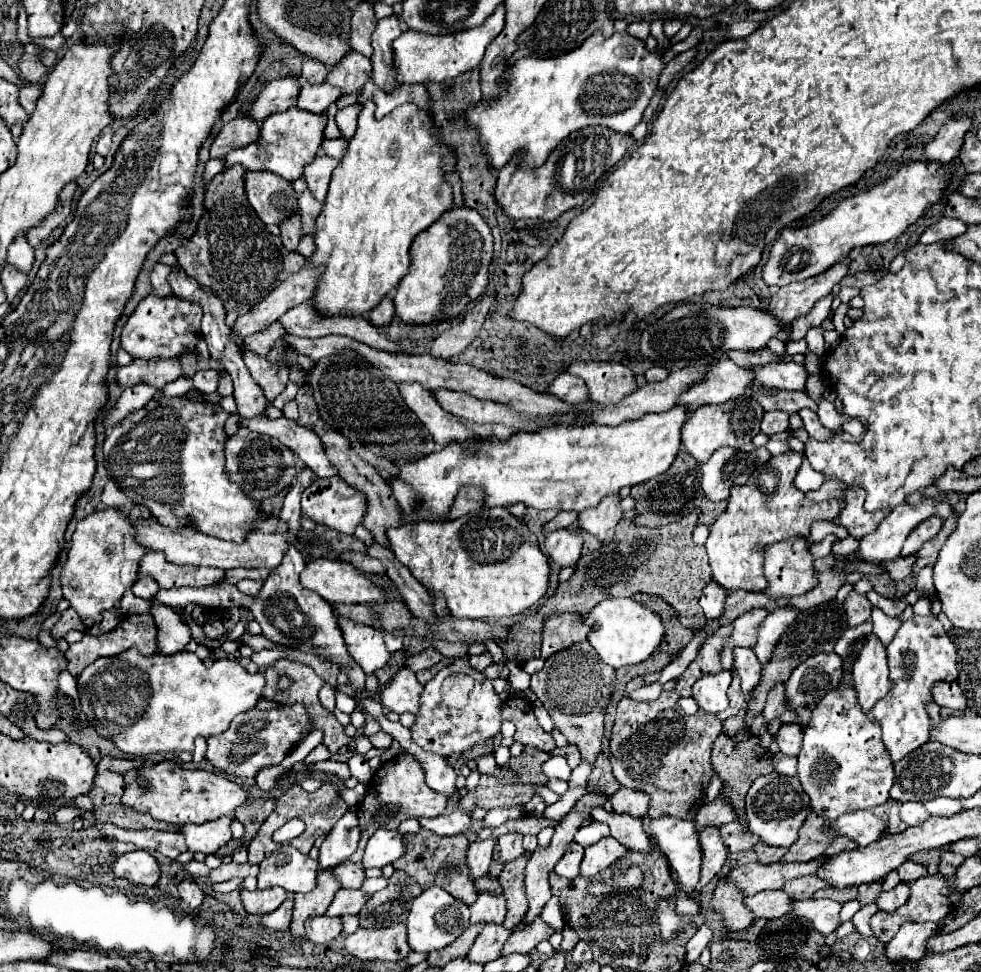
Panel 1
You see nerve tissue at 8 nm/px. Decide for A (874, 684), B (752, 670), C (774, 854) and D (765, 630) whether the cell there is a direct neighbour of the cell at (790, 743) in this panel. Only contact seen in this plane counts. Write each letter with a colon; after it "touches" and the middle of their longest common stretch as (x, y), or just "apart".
A: apart
B: apart
C: apart
D: apart

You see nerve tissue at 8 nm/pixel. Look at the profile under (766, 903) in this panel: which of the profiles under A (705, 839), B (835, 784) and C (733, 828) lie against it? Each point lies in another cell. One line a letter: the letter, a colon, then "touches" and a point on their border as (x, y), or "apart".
A: apart
B: apart
C: apart

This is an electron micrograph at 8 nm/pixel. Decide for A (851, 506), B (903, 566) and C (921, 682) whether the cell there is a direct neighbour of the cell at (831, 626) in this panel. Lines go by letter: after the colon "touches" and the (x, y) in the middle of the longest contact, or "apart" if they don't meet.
A: apart
B: apart
C: apart

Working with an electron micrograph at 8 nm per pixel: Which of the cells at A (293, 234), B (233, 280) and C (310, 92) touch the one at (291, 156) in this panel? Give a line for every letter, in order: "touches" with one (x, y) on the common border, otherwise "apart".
A: apart
B: touches (234, 165)
C: touches (307, 111)

